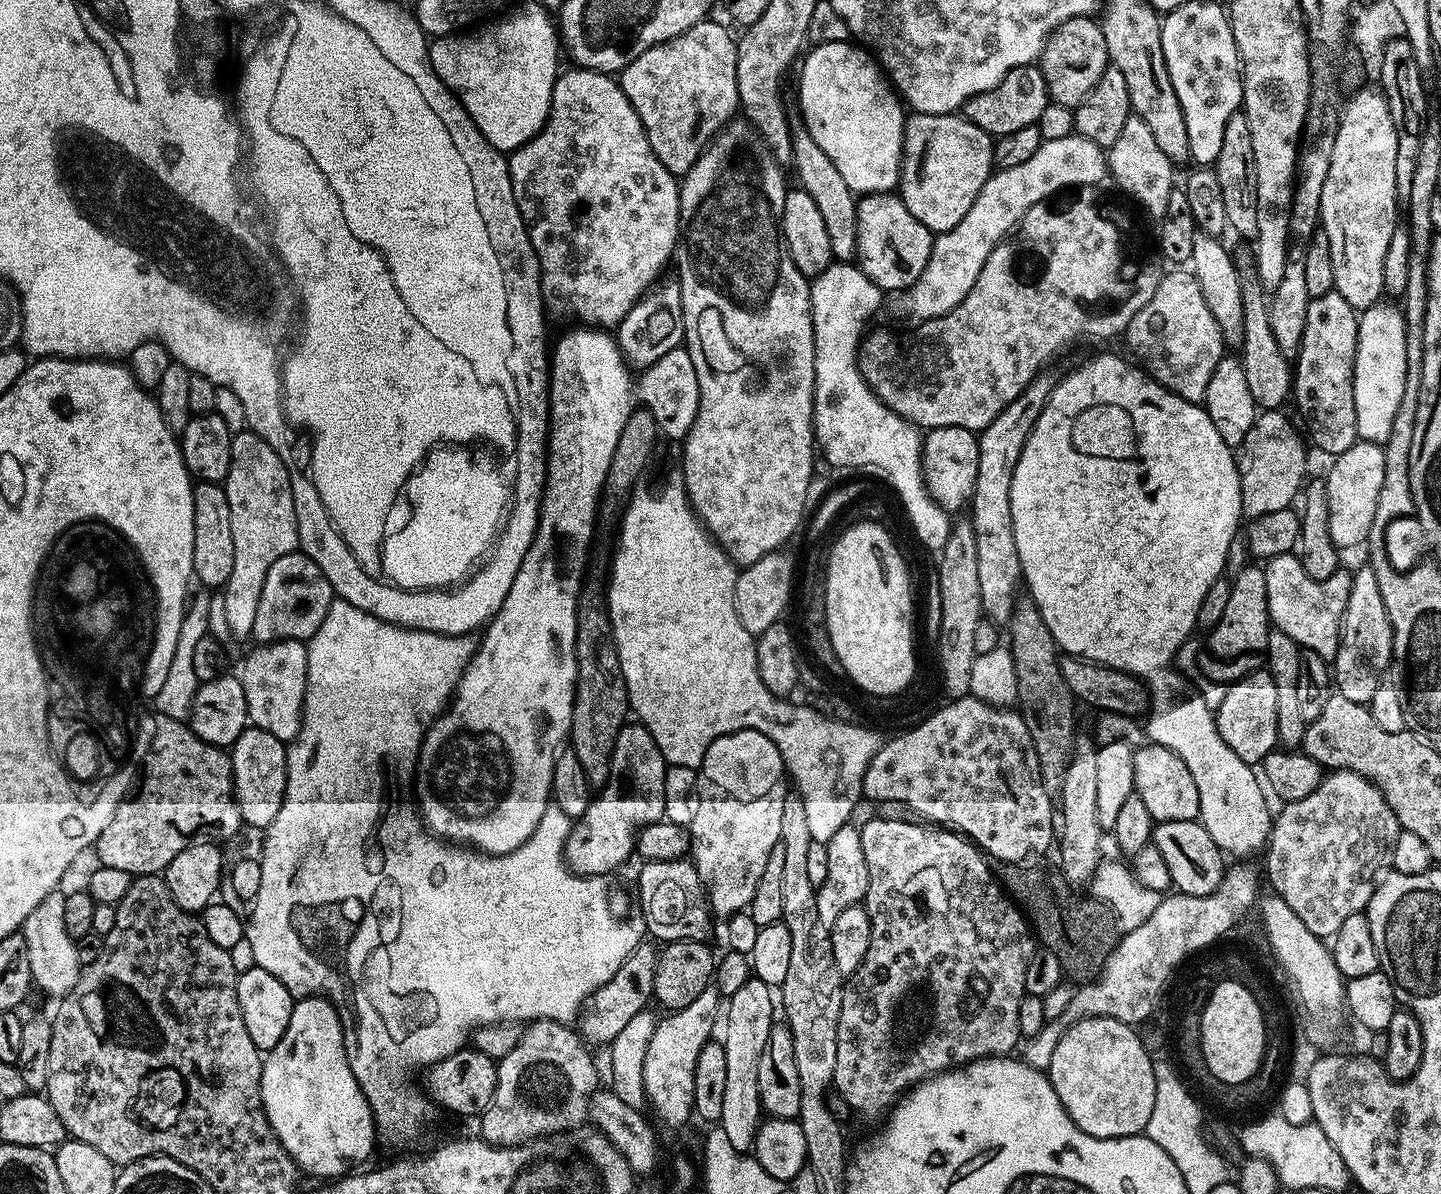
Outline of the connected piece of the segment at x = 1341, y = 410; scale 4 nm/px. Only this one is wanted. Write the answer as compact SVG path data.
M1336 291L1327 292L1321 296L1309 299L1306 310L1306 330L1302 334L1300 350L1294 357L1294 379L1292 392L1296 396L1296 408L1312 435L1312 440L1324 452L1329 452L1329 457L1335 458L1350 450L1352 444L1357 442L1356 419L1354 418L1354 362L1356 361L1356 343L1358 342L1357 309L1351 308Z

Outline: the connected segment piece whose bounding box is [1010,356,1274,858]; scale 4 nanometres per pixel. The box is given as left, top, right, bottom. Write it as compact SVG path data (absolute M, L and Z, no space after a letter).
M1096 356L1093 360L1086 361L1081 368L1074 369L1061 384L1059 381L1053 387L1046 406L1038 414L1034 430L1018 458L1018 466L1014 466L1014 482L1010 484L1010 518L1014 526L1014 546L1018 546L1020 575L1026 585L1027 595L1031 596L1038 606L1061 653L1128 672L1150 685L1151 743L1166 746L1166 750L1178 754L1178 758L1186 762L1186 770L1190 770L1194 786L1198 786L1198 819L1210 834L1210 838L1214 838L1221 852L1229 857L1236 856L1232 858L1248 858L1244 856L1252 856L1259 848L1261 851L1267 845L1274 819L1273 813L1268 813L1268 804L1264 801L1265 789L1258 779L1257 769L1242 762L1242 758L1238 758L1238 754L1234 754L1234 750L1230 750L1230 746L1222 742L1213 709L1206 706L1200 691L1193 685L1191 688L1188 684L1180 684L1179 674L1168 668L1176 656L1176 651L1187 642L1192 628L1197 627L1199 607L1209 593L1210 586L1214 586L1214 582L1225 575L1224 563L1228 560L1228 551L1232 548L1232 539L1236 536L1236 527L1240 520L1242 524L1242 486L1239 470L1236 469L1236 457L1233 449L1229 448L1226 442L1222 442L1218 426L1214 426L1210 414L1203 406L1174 394L1169 388L1163 388L1143 367L1137 366L1131 359L1128 360L1123 360L1120 356Z

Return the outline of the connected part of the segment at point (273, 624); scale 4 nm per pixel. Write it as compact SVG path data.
M297 550L278 558L274 566L270 566L270 574L266 574L266 583L262 585L262 598L258 598L258 611L254 617L254 630L251 639L257 645L273 644L279 640L303 640L307 642L322 626L322 618L326 618L326 610L330 610L334 593L330 582L326 582L326 574L314 566L311 558Z

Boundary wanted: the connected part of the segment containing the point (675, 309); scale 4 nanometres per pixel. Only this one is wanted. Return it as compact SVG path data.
M675 279L666 280L649 288L633 304L626 318L618 326L620 351L624 353L625 361L631 367L633 364L636 370L648 368L654 362L658 362L662 354L670 354L670 350L684 344L684 315L680 285Z

